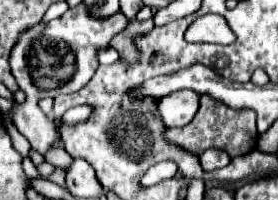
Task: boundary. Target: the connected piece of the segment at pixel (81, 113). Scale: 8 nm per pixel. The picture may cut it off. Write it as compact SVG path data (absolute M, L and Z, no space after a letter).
M87 104L75 106L75 108L67 110L63 114L63 118L55 118L53 120L55 122L55 132L59 134L59 126L75 126L79 122L87 122L87 118L91 118L91 114L93 114L93 108L91 106L87 106Z

